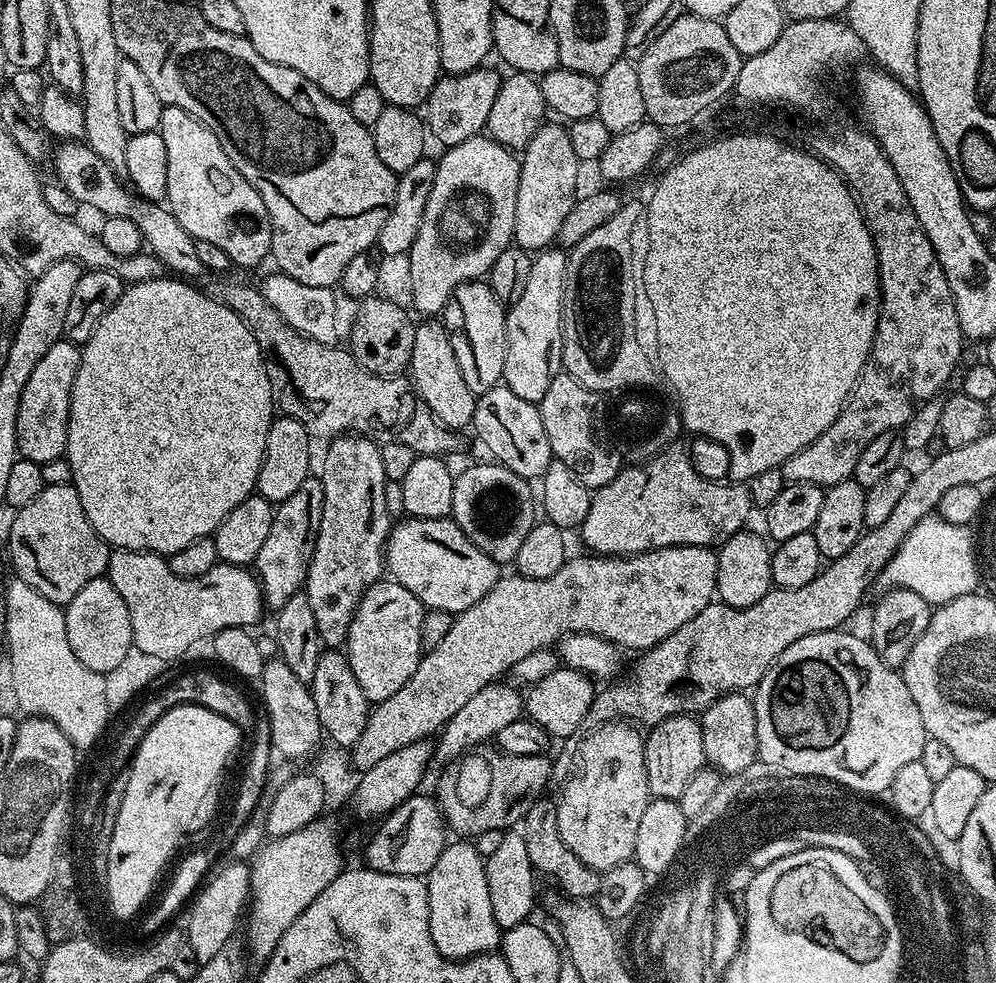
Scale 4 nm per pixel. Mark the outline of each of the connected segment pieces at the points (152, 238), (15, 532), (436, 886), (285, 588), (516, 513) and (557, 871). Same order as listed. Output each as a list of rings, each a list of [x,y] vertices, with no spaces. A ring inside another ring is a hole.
[[[64,142],[59,145],[61,148],[57,150],[55,149],[54,152],[54,158],[56,154],[56,176],[55,179],[59,181],[59,183],[64,185],[64,188],[66,191],[70,193],[70,195],[73,196],[73,198],[76,199],[77,205],[83,206],[84,204],[88,208],[93,208],[96,212],[101,212],[101,217],[107,218],[110,216],[117,216],[118,218],[130,218],[130,222],[134,222],[138,226],[138,230],[143,234],[144,236],[144,243],[146,245],[147,251],[151,252],[153,256],[158,257],[159,260],[161,260],[164,264],[165,269],[168,269],[171,273],[179,274],[181,277],[184,278],[196,278],[192,276],[196,276],[199,273],[203,273],[205,271],[205,268],[202,264],[202,261],[200,258],[198,258],[198,246],[197,241],[193,240],[192,236],[187,232],[186,230],[182,230],[182,226],[178,222],[178,218],[174,218],[172,216],[171,211],[163,203],[160,202],[153,202],[150,200],[145,200],[144,197],[137,194],[123,179],[122,181],[119,180],[118,177],[116,177],[117,169],[113,167],[113,165],[106,163],[102,158],[98,158],[98,154],[94,154],[94,150],[92,148],[89,148],[87,143],[84,142]]]
[[[72,483],[48,485],[17,511],[12,520],[12,537],[8,540],[8,556],[16,560],[23,550],[24,544],[40,571],[40,576],[31,581],[34,590],[50,602],[67,606],[86,586],[86,582],[101,579],[108,570],[108,554],[110,545],[94,530],[90,518],[86,518],[86,510],[82,510],[82,502],[78,498]]]
[[[456,838],[456,841],[445,843],[444,849],[438,854],[438,860],[434,862],[434,866],[426,877],[428,886],[428,921],[430,922],[430,938],[434,938],[434,946],[438,946],[438,950],[445,956],[447,960],[467,960],[469,956],[482,956],[492,954],[500,947],[502,939],[502,930],[498,926],[498,922],[494,922],[494,910],[490,906],[490,890],[486,886],[486,870],[484,869],[485,857],[480,856],[476,849],[475,843],[469,842],[464,838]]]
[[[315,478],[304,480],[302,486],[298,486],[298,490],[290,494],[290,498],[281,500],[275,505],[270,534],[262,550],[258,550],[258,558],[254,561],[260,589],[264,592],[264,603],[269,609],[278,610],[286,606],[286,598],[290,598],[305,587],[308,563],[314,554],[323,509],[324,486],[319,479],[315,480]]]
[[[495,462],[488,464],[472,464],[464,473],[457,475],[454,479],[454,502],[452,503],[451,519],[482,550],[490,559],[497,562],[515,561],[518,549],[526,539],[526,534],[530,534],[533,524],[538,520],[538,504],[534,499],[534,488],[523,476],[514,474],[509,468]]]
[[[544,798],[533,799],[525,807],[522,821],[526,854],[530,854],[533,869],[541,877],[549,876],[560,887],[557,889],[565,896],[573,898],[595,897],[596,891],[600,888],[601,873],[586,866],[578,858],[578,854],[574,854],[570,850],[570,846],[566,846],[566,842],[562,842],[562,834],[558,834],[558,814],[555,803],[551,799],[549,801],[540,799]]]

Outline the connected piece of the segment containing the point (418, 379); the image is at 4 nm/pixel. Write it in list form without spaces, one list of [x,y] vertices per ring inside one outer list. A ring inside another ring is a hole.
[[[424,318],[416,324],[411,372],[410,383],[416,395],[426,402],[426,406],[444,427],[461,430],[472,424],[478,396],[470,390],[470,386],[466,386],[462,370],[458,370],[458,358],[454,358],[454,346],[448,337],[448,330],[439,319]]]

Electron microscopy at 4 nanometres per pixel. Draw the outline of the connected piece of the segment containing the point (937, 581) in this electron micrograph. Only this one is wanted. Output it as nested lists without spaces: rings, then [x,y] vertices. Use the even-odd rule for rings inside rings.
[[[936,514],[924,516],[884,567],[882,580],[885,580],[885,585],[909,588],[914,594],[922,594],[922,598],[933,606],[975,593],[978,588],[978,556],[974,551],[974,540],[972,544],[972,530],[963,524],[946,522]]]

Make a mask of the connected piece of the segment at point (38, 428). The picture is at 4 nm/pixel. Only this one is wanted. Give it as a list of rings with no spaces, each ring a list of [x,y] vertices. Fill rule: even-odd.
[[[61,338],[50,346],[31,371],[17,416],[17,450],[26,460],[38,465],[63,457],[68,447],[68,411],[72,401],[72,383],[80,365],[81,349]]]

